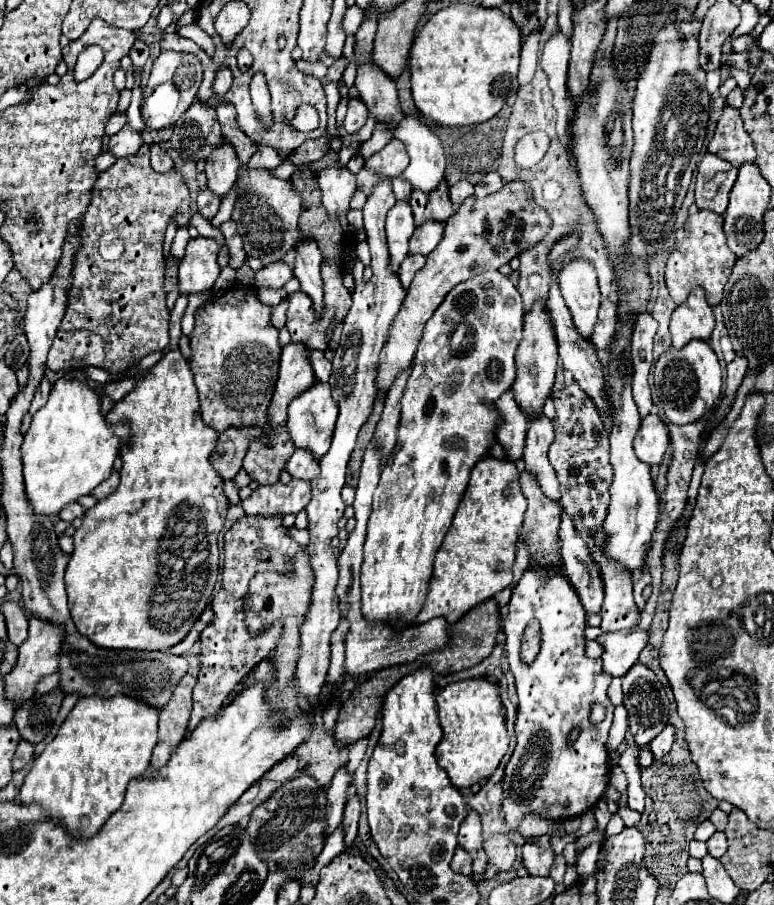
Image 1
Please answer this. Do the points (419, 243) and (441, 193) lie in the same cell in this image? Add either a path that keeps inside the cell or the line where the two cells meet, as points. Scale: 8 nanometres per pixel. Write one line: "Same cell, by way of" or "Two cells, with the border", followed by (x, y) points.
Two cells, with the border (416, 227), (420, 227), (423, 223), (426, 223), (428, 220), (445, 224)

